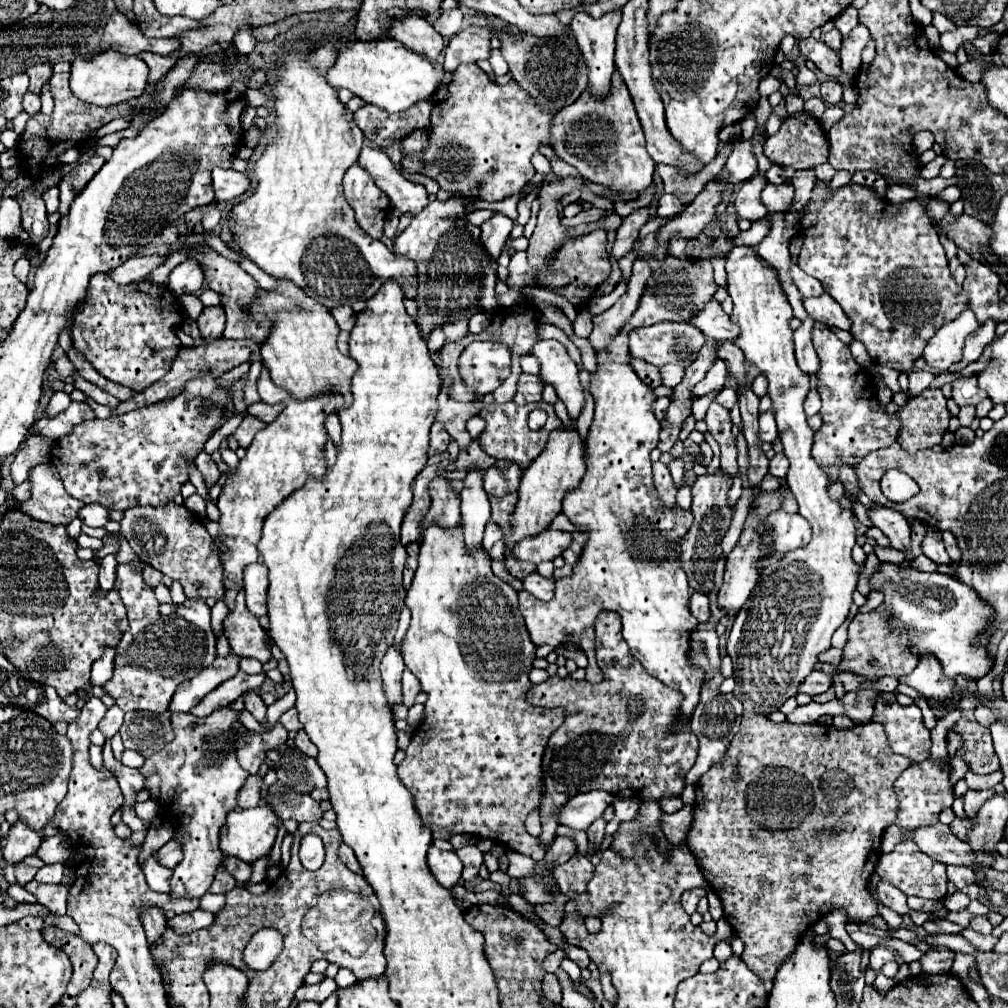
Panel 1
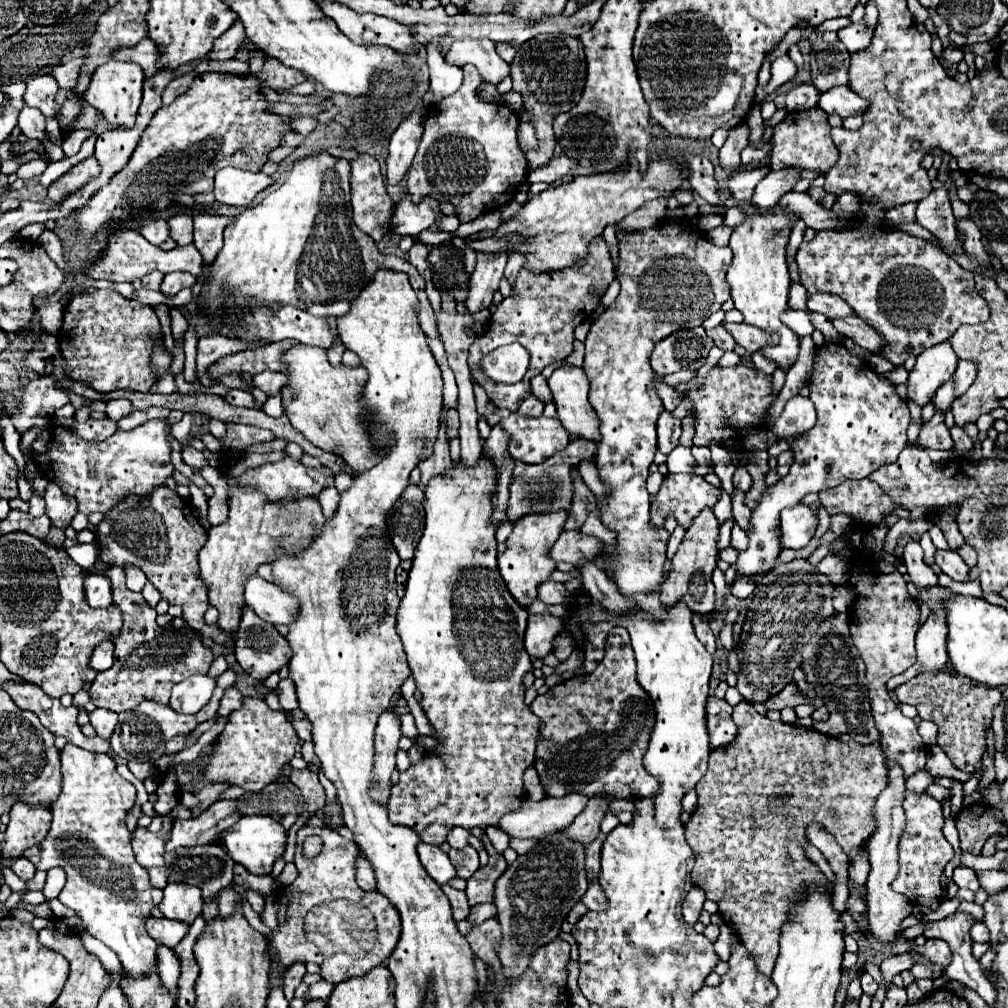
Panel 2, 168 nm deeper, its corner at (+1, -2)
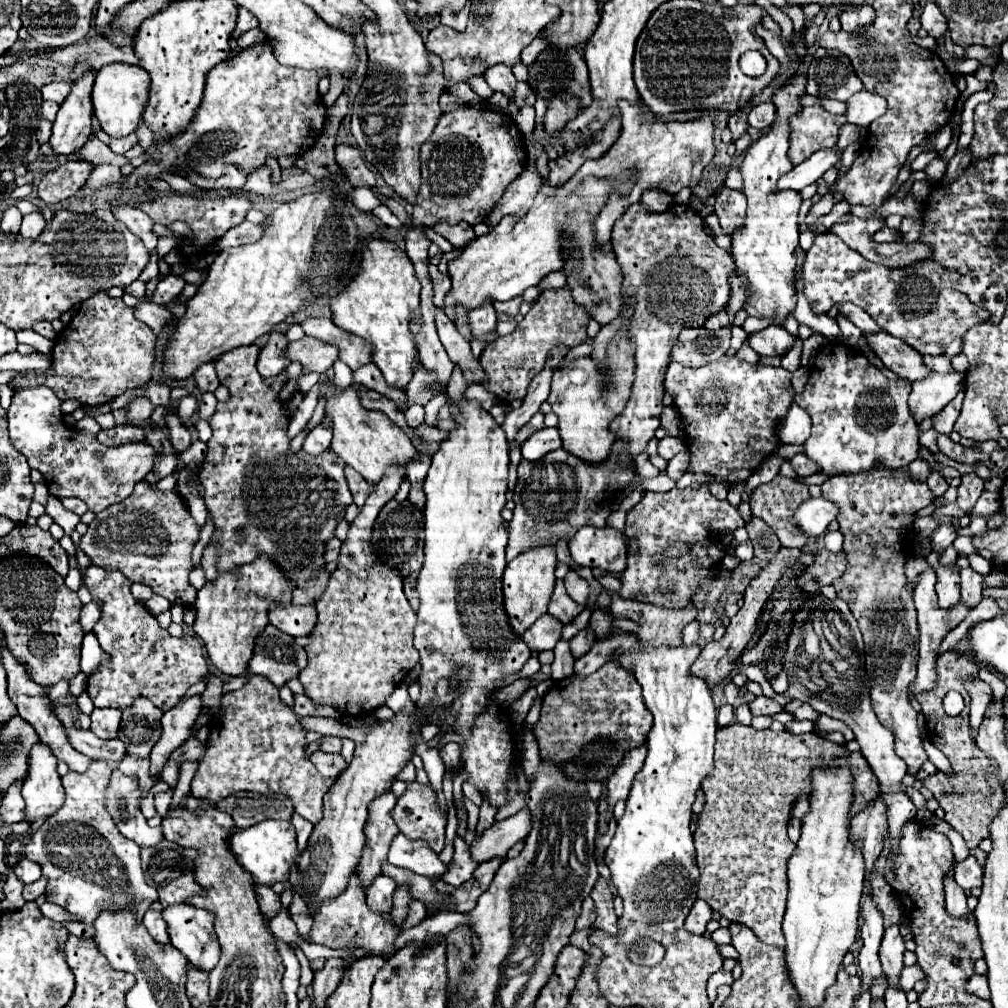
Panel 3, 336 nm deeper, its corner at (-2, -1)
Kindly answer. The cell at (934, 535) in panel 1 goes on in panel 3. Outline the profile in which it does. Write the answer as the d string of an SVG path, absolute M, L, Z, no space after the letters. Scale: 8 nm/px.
M960 569L960 603L966 607L976 607L982 599L982 581L984 577L974 569Z

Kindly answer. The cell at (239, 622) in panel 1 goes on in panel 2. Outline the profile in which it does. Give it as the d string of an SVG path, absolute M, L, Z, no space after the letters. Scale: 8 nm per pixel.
M243 608L241 614L241 624L239 630L235 634L235 658L239 662L239 666L251 674L253 678L267 678L271 672L277 672L281 666L285 666L291 658L291 648L287 644L287 640L275 630L275 626L267 624L265 620L261 620L251 608Z

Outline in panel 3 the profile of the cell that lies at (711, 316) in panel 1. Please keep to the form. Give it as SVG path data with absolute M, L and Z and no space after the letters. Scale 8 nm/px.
M772 325L772 327L766 327L754 335L748 337L748 343L750 347L760 353L760 355L766 355L766 357L772 357L772 355L786 355L792 345L794 345L796 337L790 335L784 327L778 327L778 325Z

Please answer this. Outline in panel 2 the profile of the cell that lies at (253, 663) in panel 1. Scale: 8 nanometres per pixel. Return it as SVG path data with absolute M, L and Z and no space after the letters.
M165 486L155 488L149 498L129 496L111 512L107 512L105 520L97 526L97 544L105 548L105 552L101 552L99 558L105 564L113 566L139 566L169 604L179 604L183 608L183 620L187 620L189 626L193 626L195 630L199 628L203 638L213 640L231 654L231 636L227 632L221 632L217 624L209 626L203 620L205 610L209 608L209 600L207 586L199 576L197 554L199 548L203 548L205 544L207 532L199 524L199 518L193 516L191 508L187 506L191 504Z

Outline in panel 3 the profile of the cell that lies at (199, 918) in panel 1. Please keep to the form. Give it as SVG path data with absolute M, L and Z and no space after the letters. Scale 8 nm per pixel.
M150 909L146 915L144 915L144 925L148 929L148 933L152 935L152 939L156 943L168 943L168 931L166 931L166 921L162 919L162 913L160 911L154 911Z

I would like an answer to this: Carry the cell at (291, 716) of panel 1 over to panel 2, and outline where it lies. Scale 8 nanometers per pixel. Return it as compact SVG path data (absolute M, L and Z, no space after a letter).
M293 718L293 726L297 728L297 736L303 742L311 740L311 722L307 718Z

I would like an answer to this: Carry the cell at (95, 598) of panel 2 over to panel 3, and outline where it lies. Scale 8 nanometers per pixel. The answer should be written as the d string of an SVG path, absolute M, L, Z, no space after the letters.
M90 601L88 605L84 605L84 607L82 607L80 623L82 623L84 633L90 633L90 631L92 631L92 627L94 627L94 625L96 625L96 621L98 621L98 617L100 617L100 611L98 611L98 605L96 605L94 601Z

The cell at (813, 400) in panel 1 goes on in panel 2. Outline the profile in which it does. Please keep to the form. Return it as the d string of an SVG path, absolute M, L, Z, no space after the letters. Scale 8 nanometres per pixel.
M793 396L783 414L773 424L773 432L777 436L795 436L799 432L807 432L815 426L815 406L809 398Z

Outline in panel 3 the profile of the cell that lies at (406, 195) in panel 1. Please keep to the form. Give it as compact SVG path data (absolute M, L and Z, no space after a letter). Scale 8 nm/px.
M440 223L438 227L434 227L434 231L440 233L442 237L446 237L456 249L464 249L466 243L476 239L476 235L474 235L474 231L472 231L472 227L468 223L458 223L458 225Z

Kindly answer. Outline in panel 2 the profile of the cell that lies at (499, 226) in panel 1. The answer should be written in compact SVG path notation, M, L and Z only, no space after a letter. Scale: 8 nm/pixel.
M477 252L477 264L471 274L471 288L465 306L469 312L489 308L493 302L493 292L499 288L507 264L505 252Z

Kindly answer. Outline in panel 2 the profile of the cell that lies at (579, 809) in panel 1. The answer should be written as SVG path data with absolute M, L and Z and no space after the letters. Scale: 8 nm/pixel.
M571 794L563 798L543 798L541 802L525 800L523 808L501 818L499 828L513 838L541 838L545 834L561 832L573 824L575 816L583 812L589 798Z

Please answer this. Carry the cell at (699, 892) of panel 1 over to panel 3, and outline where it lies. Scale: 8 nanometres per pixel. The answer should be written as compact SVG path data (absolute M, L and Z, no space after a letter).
M696 901L688 919L686 919L686 929L694 935L704 935L708 921L712 919L712 909L704 901Z

